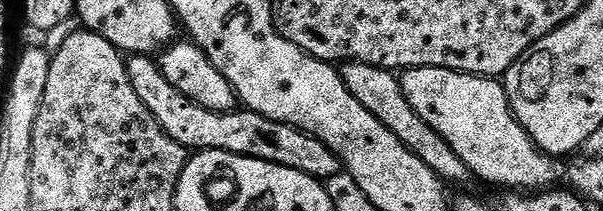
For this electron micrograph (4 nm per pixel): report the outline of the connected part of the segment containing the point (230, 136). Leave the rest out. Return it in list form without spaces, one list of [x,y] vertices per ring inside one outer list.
[[[133,54],[125,61],[127,78],[131,78],[131,86],[135,94],[143,101],[143,106],[151,110],[155,122],[175,142],[179,142],[187,150],[197,152],[230,152],[236,156],[250,156],[256,160],[270,160],[273,164],[287,166],[299,170],[319,181],[326,181],[333,176],[342,175],[341,160],[319,138],[299,131],[295,126],[284,124],[278,120],[267,118],[258,112],[234,110],[232,112],[212,112],[191,98],[183,98],[167,78],[163,78],[161,65],[152,55]]]

